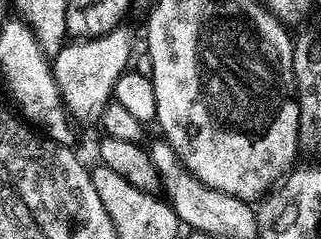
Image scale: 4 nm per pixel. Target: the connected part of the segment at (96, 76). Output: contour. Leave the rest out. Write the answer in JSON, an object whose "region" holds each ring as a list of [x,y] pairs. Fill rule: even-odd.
{"region":[[[123,25],[117,26],[96,39],[83,37],[78,41],[68,41],[53,56],[57,89],[72,120],[80,124],[87,123],[90,119],[98,120],[102,110],[112,102],[114,85],[128,70],[127,62],[131,59],[131,35],[125,28]]]}

